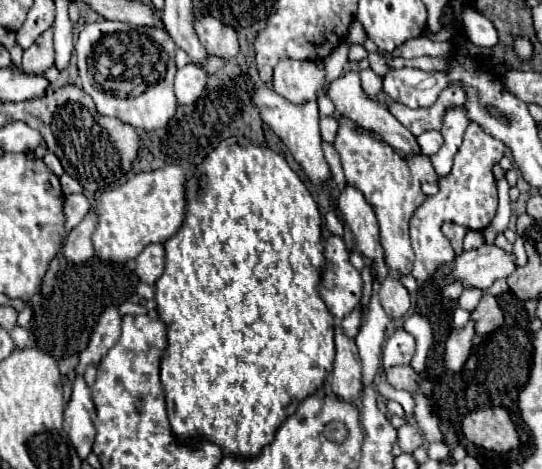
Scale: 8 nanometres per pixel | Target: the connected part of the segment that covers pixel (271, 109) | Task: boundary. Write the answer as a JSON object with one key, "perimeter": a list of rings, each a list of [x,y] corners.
{"perimeter":[[[263,87],[253,95],[255,105],[259,107],[259,113],[263,117],[263,121],[281,137],[281,141],[287,145],[287,149],[293,153],[295,161],[299,161],[299,165],[303,167],[303,171],[307,173],[307,177],[315,183],[327,183],[333,175],[329,169],[329,163],[323,155],[323,147],[321,147],[321,137],[319,137],[319,111],[317,111],[317,101],[307,101],[303,105],[295,105],[287,99],[283,99],[281,95],[277,95],[273,89]]]}

